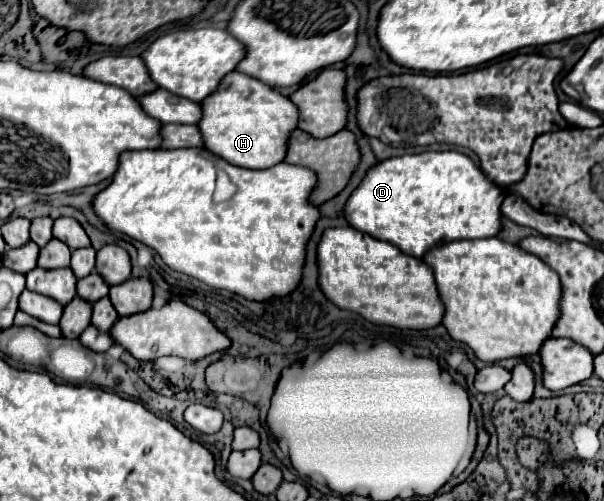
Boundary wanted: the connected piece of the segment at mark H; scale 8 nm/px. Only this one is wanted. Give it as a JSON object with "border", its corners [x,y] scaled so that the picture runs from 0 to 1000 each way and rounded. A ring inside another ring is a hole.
{"border":[[[377,144],[364,160],[364,172],[331,204],[331,216],[334,236],[328,259],[338,295],[401,335],[447,335],[467,323],[470,271],[477,271],[493,244],[493,220],[474,192],[397,144]]]}

